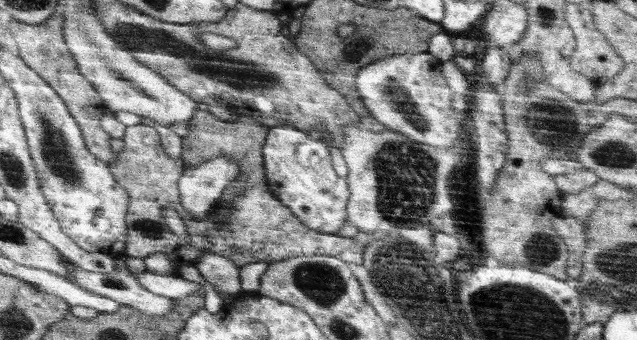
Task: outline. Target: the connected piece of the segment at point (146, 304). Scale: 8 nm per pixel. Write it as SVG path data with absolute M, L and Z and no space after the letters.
M116 258L115 266L117 269L112 273L98 273L88 271L88 269L79 266L77 268L71 260L67 261L67 267L73 271L73 277L77 279L77 283L84 289L110 297L114 299L116 303L136 308L138 311L141 311L146 315L166 315L173 310L174 300L168 297L163 297L162 295L154 295L154 293L148 291L145 287L142 287L130 270L128 270L124 260Z

